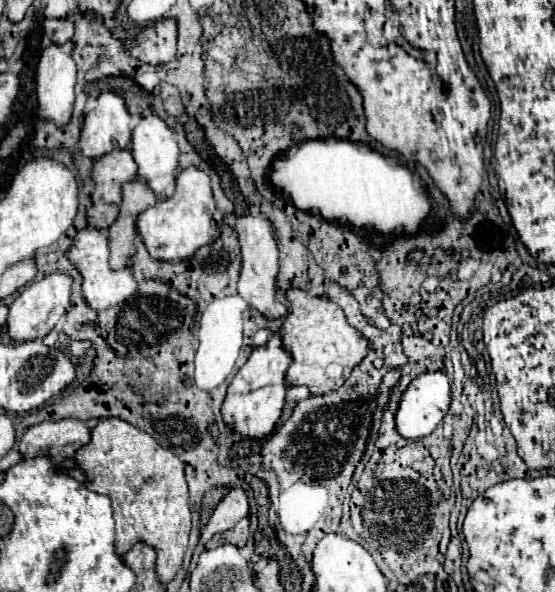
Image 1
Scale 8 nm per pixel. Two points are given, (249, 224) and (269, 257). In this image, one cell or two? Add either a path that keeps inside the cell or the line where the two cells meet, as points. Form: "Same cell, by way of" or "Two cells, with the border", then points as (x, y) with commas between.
Same cell, by way of (265, 237)

